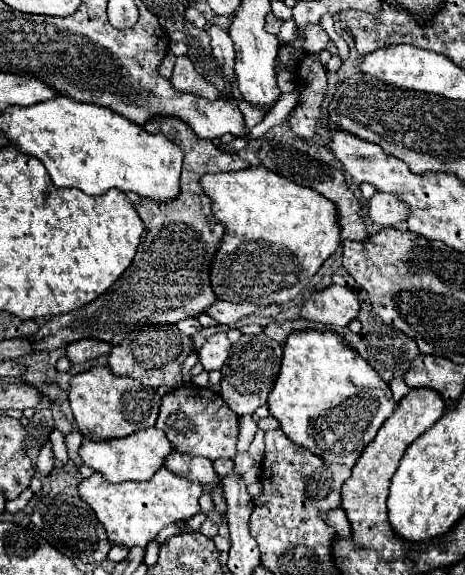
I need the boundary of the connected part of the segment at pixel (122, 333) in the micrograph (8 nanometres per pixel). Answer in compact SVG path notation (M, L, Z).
M155 118L143 128L151 134L167 136L183 150L185 164L179 182L181 196L165 204L157 204L143 196L139 198L135 210L145 222L145 232L129 268L91 304L49 318L41 330L31 336L35 340L35 350L55 350L83 338L95 338L115 346L121 344L129 332L135 332L145 324L177 324L183 318L201 314L217 300L209 286L209 264L223 236L223 226L209 210L209 198L199 186L199 176L207 172L241 170L247 168L247 162L237 154L219 150L211 140L197 138L195 132L177 118Z

